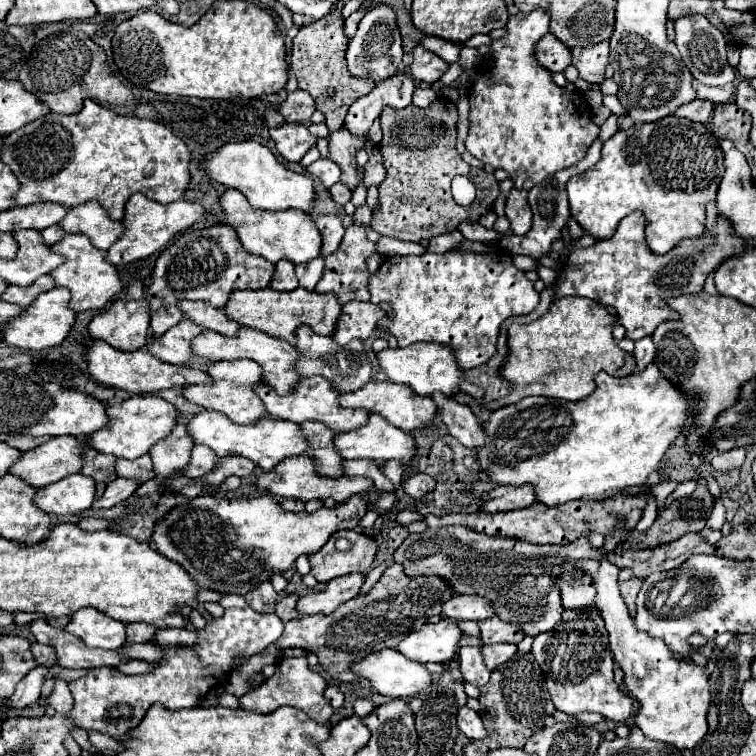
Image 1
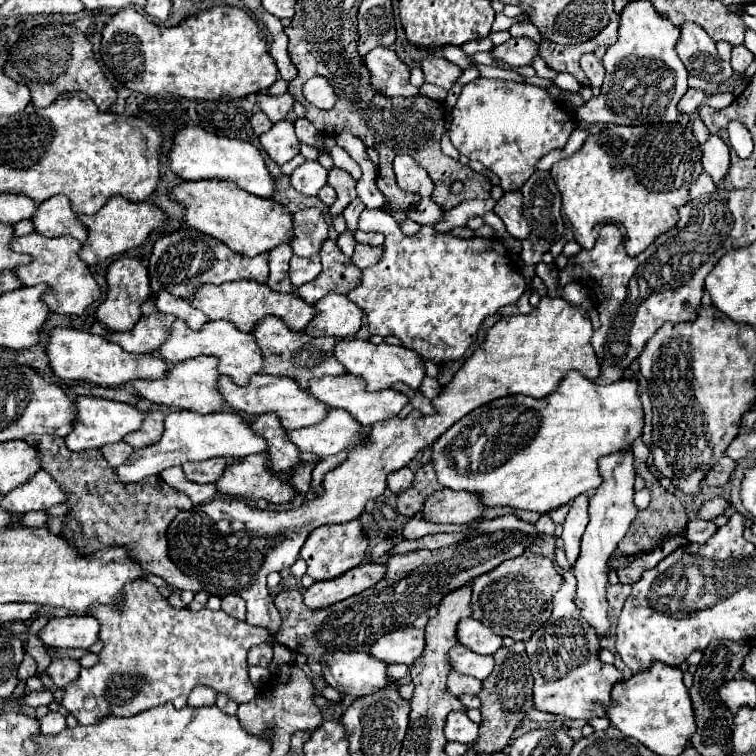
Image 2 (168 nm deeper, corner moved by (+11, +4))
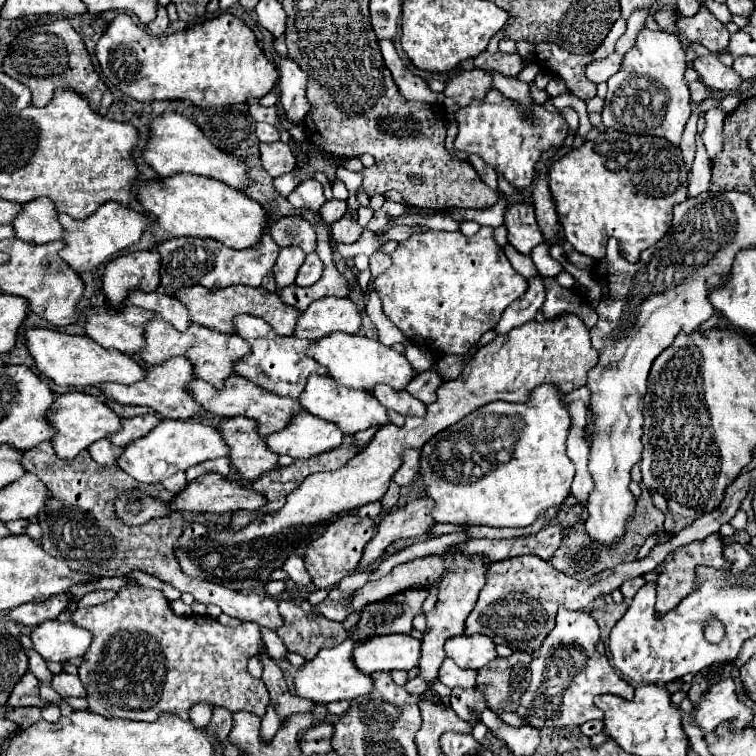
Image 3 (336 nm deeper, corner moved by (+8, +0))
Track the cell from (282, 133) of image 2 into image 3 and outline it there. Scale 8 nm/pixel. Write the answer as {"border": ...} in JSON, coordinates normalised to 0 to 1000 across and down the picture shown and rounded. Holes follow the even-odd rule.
{"border":[[[364,187],[364,189],[345,189],[343,194],[345,200],[345,216],[348,224],[358,231],[358,234],[369,234],[374,229],[382,229],[390,224],[390,208],[385,202],[385,194],[374,187]]]}

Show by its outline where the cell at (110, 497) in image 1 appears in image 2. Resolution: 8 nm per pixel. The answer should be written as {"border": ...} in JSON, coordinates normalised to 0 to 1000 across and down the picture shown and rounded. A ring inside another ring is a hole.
{"border":[[[228,544],[217,552],[217,573],[209,586],[177,594],[175,602],[153,620],[161,639],[188,636],[196,628],[212,628],[217,620],[230,615],[243,615],[249,610],[270,610],[280,604],[317,607],[323,602],[344,599],[352,594],[352,583],[344,581],[331,560],[325,560],[312,546],[278,546],[265,549],[254,544]]]}

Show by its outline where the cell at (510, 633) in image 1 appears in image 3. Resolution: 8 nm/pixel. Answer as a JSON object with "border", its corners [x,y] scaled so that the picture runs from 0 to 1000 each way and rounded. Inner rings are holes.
{"border":[[[602,840],[591,845],[589,864],[615,885],[636,885],[657,869],[655,851],[644,840]]]}

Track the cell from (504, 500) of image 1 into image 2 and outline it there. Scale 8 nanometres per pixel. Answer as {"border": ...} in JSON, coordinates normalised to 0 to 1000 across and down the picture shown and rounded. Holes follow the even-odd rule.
{"border":[[[593,647],[571,652],[558,671],[558,687],[569,692],[622,692],[638,679],[635,665],[630,665],[624,655]]]}

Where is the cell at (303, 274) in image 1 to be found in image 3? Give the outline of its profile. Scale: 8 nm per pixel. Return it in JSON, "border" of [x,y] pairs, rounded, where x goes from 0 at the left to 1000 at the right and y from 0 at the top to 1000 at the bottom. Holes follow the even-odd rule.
{"border":[[[409,335],[401,345],[401,351],[396,353],[396,361],[393,361],[393,377],[398,380],[409,380],[414,374],[419,374],[427,364],[427,348],[425,343],[419,340],[419,335]]]}

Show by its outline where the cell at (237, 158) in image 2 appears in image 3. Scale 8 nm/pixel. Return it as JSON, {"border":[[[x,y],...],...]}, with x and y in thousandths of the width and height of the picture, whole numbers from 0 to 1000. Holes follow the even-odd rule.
{"border":[[[218,149],[200,160],[200,184],[192,197],[192,213],[213,231],[213,234],[226,234],[231,229],[258,229],[258,231],[271,231],[279,237],[290,237],[311,250],[324,250],[332,237],[327,234],[329,221],[321,216],[321,210],[311,210],[311,205],[300,205],[298,200],[290,200],[269,173],[258,163],[253,163],[247,155],[234,152],[234,149]]]}

